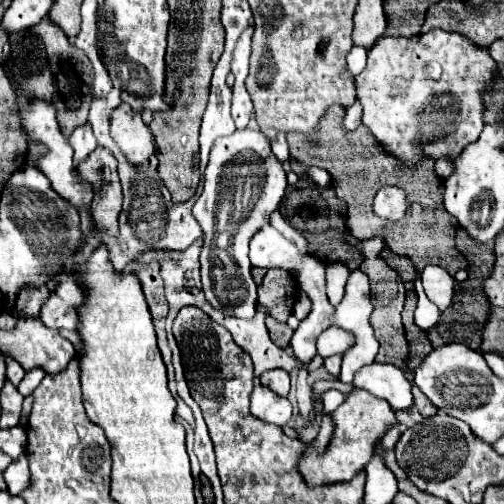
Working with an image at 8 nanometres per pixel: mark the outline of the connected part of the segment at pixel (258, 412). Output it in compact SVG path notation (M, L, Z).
M255 386L250 396L250 411L263 421L283 427L291 419L291 403L287 397L275 395L271 389Z

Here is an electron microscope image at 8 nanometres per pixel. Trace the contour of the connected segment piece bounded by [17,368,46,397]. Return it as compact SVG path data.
M37 368L27 371L21 383L17 386L18 391L24 397L32 394L45 376L46 373L43 369Z

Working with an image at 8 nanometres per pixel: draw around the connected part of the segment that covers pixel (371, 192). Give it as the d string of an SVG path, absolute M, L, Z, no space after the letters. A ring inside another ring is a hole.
M333 105L329 111L325 111L319 121L319 135L315 137L317 143L309 145L303 133L287 133L287 141L293 159L309 167L315 165L329 171L337 197L343 199L349 207L349 231L357 239L385 235L387 247L395 255L409 257L417 273L421 273L429 263L447 269L449 275L455 275L459 269L467 269L467 259L455 249L455 231L459 229L459 223L455 223L443 209L443 181L435 175L433 161L423 159L417 165L405 165L399 159L383 153L365 125L353 133L343 131L343 111L345 109L341 105ZM385 185L399 187L407 195L407 215L399 221L385 221L373 213L373 197Z

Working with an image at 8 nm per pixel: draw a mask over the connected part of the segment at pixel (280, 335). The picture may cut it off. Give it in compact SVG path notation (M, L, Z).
M267 317L267 329L271 333L273 343L277 343L279 347L285 349L287 343L289 343L289 339L291 339L291 335L293 335L293 329L287 323L281 323L281 321L273 319L273 317Z

